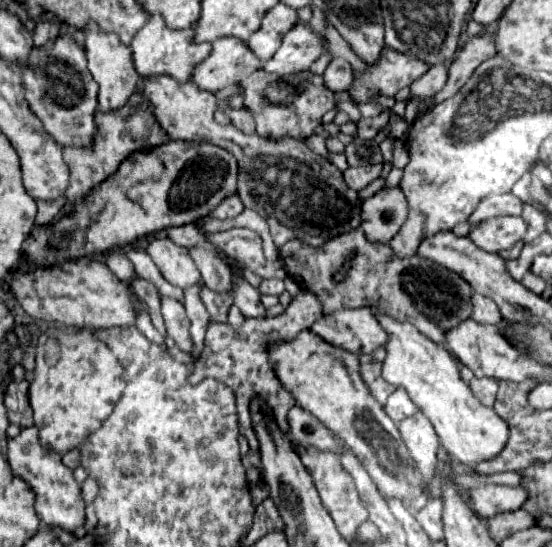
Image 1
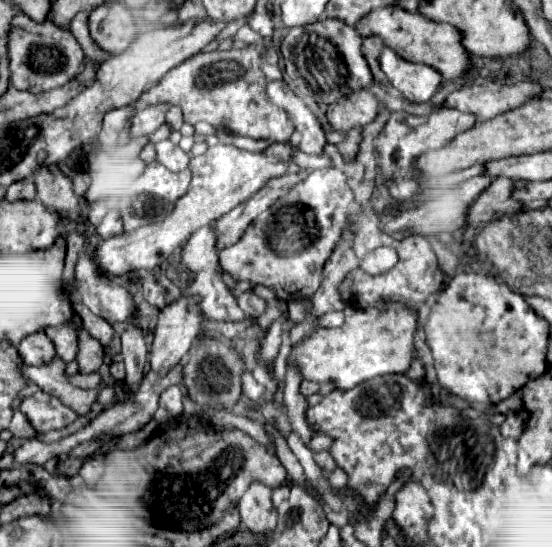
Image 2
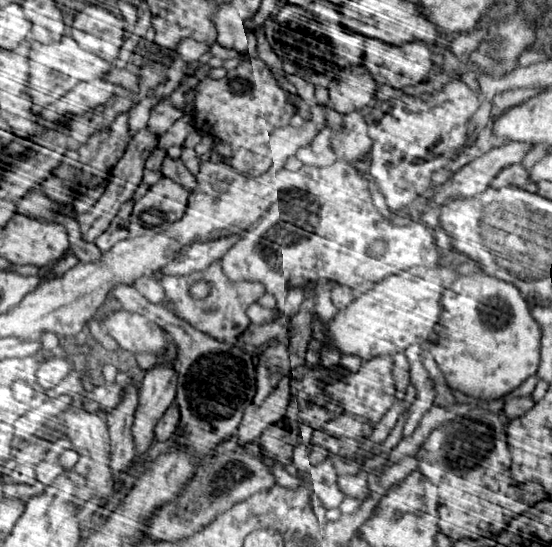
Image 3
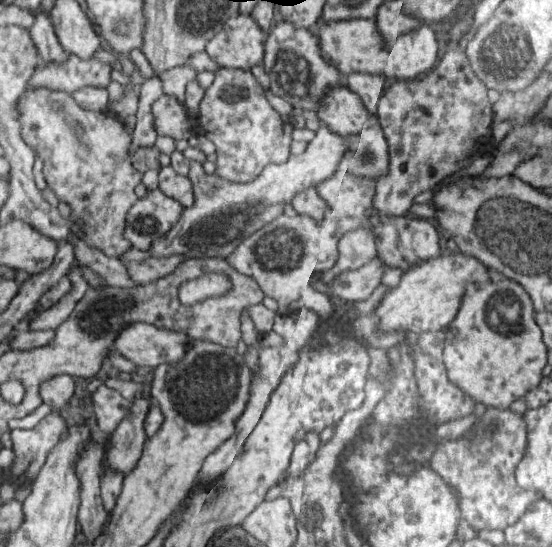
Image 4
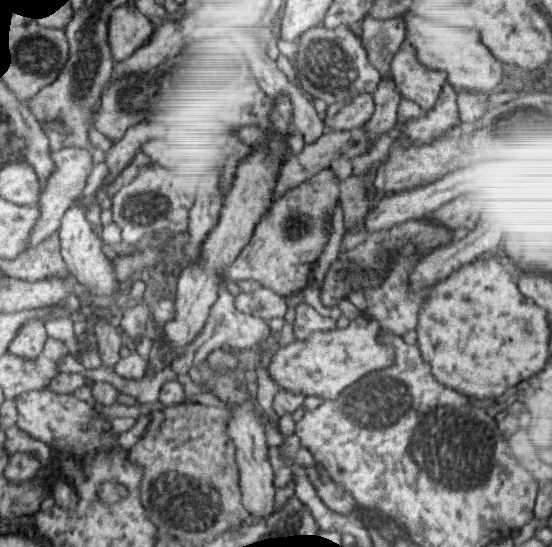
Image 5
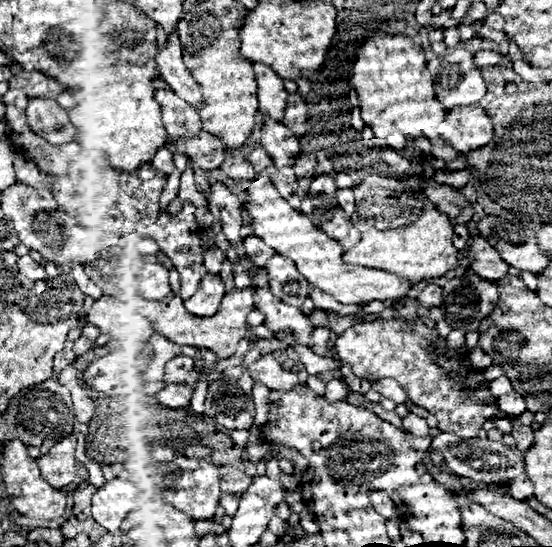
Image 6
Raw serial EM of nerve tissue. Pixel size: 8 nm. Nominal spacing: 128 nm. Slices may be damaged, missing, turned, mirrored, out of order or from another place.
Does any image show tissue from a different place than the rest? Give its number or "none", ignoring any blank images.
6

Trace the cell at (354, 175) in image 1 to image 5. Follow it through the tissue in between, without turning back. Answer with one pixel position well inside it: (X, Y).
(160, 152)

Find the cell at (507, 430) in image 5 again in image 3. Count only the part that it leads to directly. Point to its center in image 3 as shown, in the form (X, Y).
(513, 408)

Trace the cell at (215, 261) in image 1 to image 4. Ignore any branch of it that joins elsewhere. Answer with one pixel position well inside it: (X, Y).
(437, 125)

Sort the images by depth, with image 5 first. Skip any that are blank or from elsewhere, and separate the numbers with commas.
5, 2, 3, 4, 1

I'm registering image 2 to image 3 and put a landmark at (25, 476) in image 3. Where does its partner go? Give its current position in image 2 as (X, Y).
(22, 462)

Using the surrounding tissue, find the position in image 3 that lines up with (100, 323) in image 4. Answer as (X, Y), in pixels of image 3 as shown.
(111, 318)

